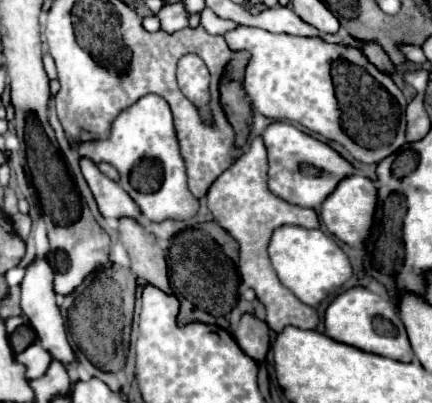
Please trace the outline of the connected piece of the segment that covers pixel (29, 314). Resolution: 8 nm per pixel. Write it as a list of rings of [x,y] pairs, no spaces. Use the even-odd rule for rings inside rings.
[[[33,259],[27,267],[25,267],[25,279],[21,283],[21,309],[23,315],[31,321],[33,329],[37,331],[43,347],[51,353],[53,359],[63,361],[65,365],[69,365],[75,355],[71,351],[71,345],[67,341],[67,333],[65,333],[65,323],[63,323],[63,315],[55,303],[55,291],[53,291],[53,269],[49,265],[47,259]]]

